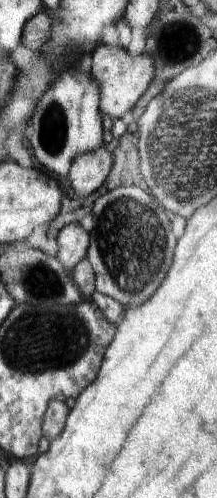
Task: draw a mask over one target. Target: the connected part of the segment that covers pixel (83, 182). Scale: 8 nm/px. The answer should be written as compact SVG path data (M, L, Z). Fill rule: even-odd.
M106 144L85 154L77 154L68 172L71 187L80 198L85 198L96 192L105 182L114 163L112 152Z

